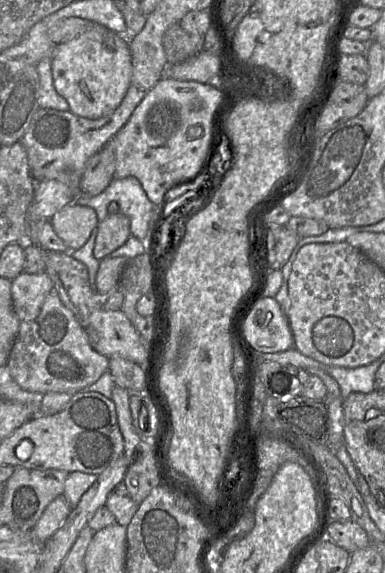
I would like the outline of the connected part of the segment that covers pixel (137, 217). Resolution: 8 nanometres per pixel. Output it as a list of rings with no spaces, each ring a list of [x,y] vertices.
[[[113,178],[100,194],[90,196],[79,193],[74,202],[94,209],[101,222],[109,215],[108,205],[111,201],[117,202],[119,212],[129,218],[131,236],[143,243],[146,252],[156,206],[149,200],[137,178]]]

